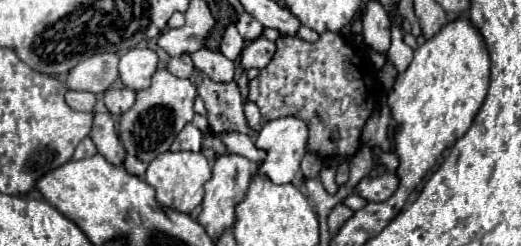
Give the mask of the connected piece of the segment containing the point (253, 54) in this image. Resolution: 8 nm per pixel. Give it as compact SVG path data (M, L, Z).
M258 37L242 51L242 67L244 69L250 69L250 67L264 69L270 63L274 53L276 53L276 43L266 37Z

